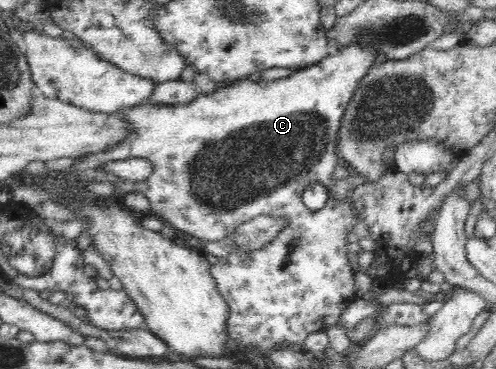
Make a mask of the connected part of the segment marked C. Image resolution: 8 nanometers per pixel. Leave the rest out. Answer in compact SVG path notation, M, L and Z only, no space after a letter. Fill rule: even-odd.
M350 44L309 68L292 71L290 76L281 80L252 82L238 79L234 84L218 85L211 94L199 94L187 103L144 102L131 106L121 111L129 124L123 141L108 150L76 157L76 164L65 172L81 183L113 180L118 192L145 194L149 200L149 213L204 242L228 238L236 228L261 215L286 219L286 226L270 244L259 250L232 250L230 254L218 257L218 263L211 265L211 273L220 294L228 303L226 332L240 348L266 353L280 346L302 349L310 334L326 331L333 324L342 327L340 316L358 298L354 288L355 271L346 252L349 244L346 234L353 230L356 223L351 199L340 202L331 199L324 204L324 208L310 210L304 206L302 194L312 183L320 183L330 190L336 186L338 179L334 177L334 169L338 165L336 146L342 116L368 70L379 61L379 52ZM127 158L150 160L154 165L152 174L146 180L132 184L113 179L110 174L101 171L103 164Z

